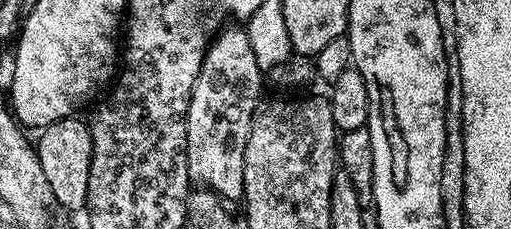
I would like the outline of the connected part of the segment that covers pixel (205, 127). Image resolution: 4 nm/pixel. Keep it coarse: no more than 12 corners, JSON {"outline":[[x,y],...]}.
{"outline":[[209,42],[186,116],[191,182],[238,203],[264,70]]}

